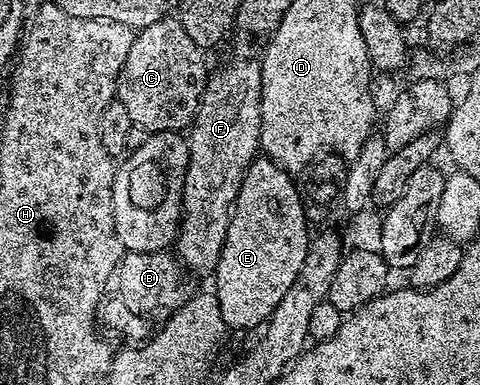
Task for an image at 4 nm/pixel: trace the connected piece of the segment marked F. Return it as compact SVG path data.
M239 55L236 59L228 61L224 67L219 67L210 72L207 88L203 90L203 96L199 102L199 108L195 114L195 121L189 128L189 146L191 152L189 153L189 165L185 173L185 181L183 182L183 215L179 218L179 234L175 236L173 244L173 251L181 260L184 268L196 271L199 275L207 275L207 277L214 276L215 266L219 260L221 249L225 245L225 233L229 233L229 221L231 220L231 210L235 207L237 201L237 193L243 184L245 173L249 169L249 165L260 154L261 148L259 146L259 138L261 137L261 71L263 69L262 62L258 58L250 59L247 55Z

